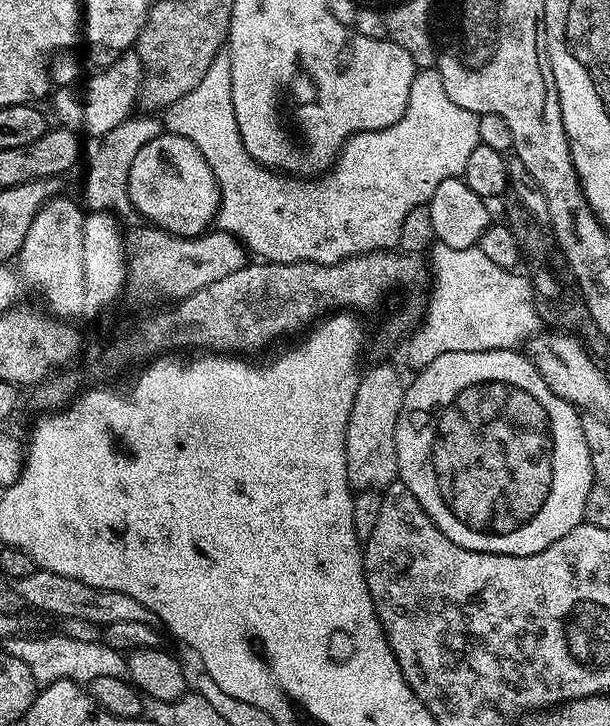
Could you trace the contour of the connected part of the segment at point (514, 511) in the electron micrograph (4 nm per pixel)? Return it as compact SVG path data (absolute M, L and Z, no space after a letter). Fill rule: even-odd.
M511 348L488 349L478 353L444 353L434 358L425 369L417 371L404 390L402 410L398 414L396 423L396 449L398 450L398 479L404 483L418 498L422 510L450 538L450 542L458 542L471 552L497 552L511 556L529 556L546 550L562 534L570 534L574 526L578 526L584 519L583 510L586 496L593 486L592 471L590 470L590 450L586 446L586 437L582 434L581 413L573 405L567 404L538 374L523 351Z

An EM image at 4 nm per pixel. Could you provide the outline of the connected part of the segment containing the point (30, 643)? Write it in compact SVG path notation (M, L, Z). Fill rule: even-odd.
M32 636L13 638L3 641L3 651L14 654L14 658L22 658L34 674L37 685L53 684L59 680L72 680L75 684L88 685L94 678L118 676L125 671L126 664L121 653L115 652L103 642L96 644L92 640L75 640L72 636Z

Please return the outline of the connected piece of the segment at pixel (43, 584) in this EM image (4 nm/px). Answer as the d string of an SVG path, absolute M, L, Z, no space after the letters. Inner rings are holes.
M37 570L28 577L15 581L14 587L22 594L25 605L29 609L37 608L40 612L49 612L52 616L65 616L68 620L85 620L88 624L103 626L119 620L133 620L143 624L155 625L157 618L142 602L130 598L130 594L118 594L118 590L106 590L86 586L86 582L78 582L78 578L66 578L62 574L54 574Z

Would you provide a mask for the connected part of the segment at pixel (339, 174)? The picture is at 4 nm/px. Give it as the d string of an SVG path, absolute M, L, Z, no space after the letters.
M227 54L218 55L214 58L214 62L210 62L210 70L206 70L202 82L198 82L198 86L194 86L194 90L190 90L190 94L178 98L178 102L174 102L170 107L163 109L163 124L167 131L194 142L194 146L198 146L198 150L202 150L202 158L206 158L206 162L210 162L210 170L214 170L214 178L218 182L218 190L220 191L220 208L216 212L215 227L219 231L229 232L231 236L235 236L251 255L252 252L256 255L253 257L270 264L293 264L294 262L337 264L343 260L349 260L351 256L395 249L400 243L402 221L406 219L406 214L410 214L410 210L414 210L420 204L427 204L428 199L434 194L434 190L438 190L438 186L440 183L446 182L446 178L463 177L466 161L469 160L470 154L474 151L474 146L482 143L482 136L480 136L481 117L470 110L462 110L458 106L454 106L450 94L446 94L446 86L442 86L442 78L436 68L421 68L417 71L414 82L410 86L410 102L406 106L406 114L402 114L402 118L398 122L394 122L394 126L373 132L354 134L344 143L343 148L340 149L340 155L336 157L335 164L323 176L319 178L293 178L287 174L273 172L270 168L264 168L254 158L250 158L250 154L246 154L246 146L242 146L238 122L234 118L234 102L230 94L231 85L230 58Z

